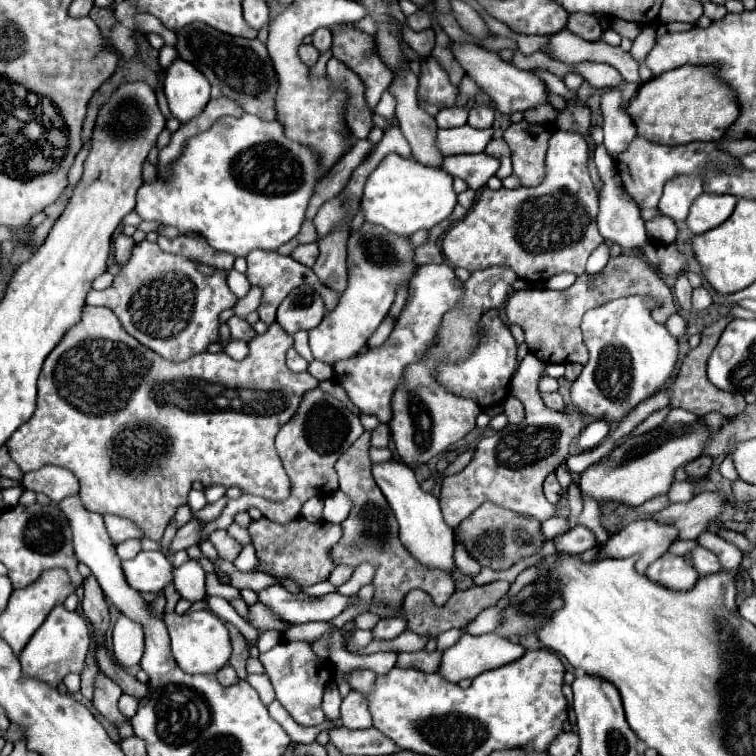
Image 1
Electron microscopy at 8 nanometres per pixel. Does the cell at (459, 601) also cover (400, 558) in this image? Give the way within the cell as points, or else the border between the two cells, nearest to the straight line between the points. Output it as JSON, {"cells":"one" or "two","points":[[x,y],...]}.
{"cells":"two","points":[[401,612],[404,598],[410,590],[424,590],[434,599],[438,606],[443,606],[455,591]]}

